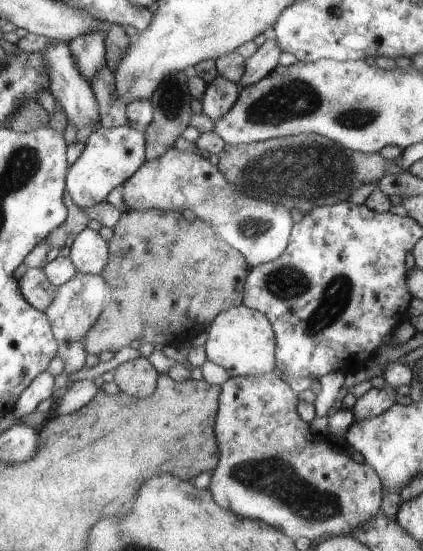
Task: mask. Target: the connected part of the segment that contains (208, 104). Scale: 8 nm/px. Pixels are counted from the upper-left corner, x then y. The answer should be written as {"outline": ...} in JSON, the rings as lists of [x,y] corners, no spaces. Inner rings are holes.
{"outline":[[[218,75],[204,90],[204,95],[200,99],[202,111],[214,121],[222,119],[236,103],[240,90],[237,83],[232,83]]]}

